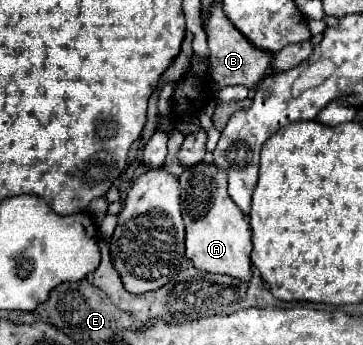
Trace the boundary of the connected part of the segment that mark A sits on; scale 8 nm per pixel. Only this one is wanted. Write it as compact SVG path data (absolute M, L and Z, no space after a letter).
M201 162L185 168L179 176L181 214L185 222L185 256L197 270L227 274L237 280L251 280L251 230L245 214L227 194L227 172L213 162Z

